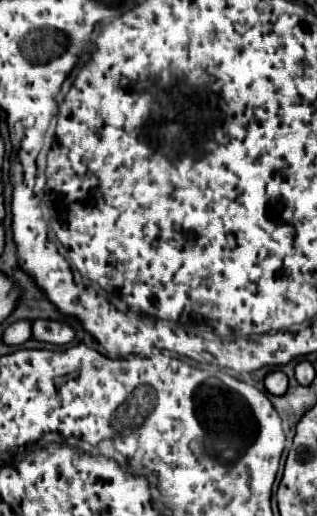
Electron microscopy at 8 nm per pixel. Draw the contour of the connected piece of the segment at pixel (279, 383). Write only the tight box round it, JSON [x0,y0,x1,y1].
[265,370,289,394]

